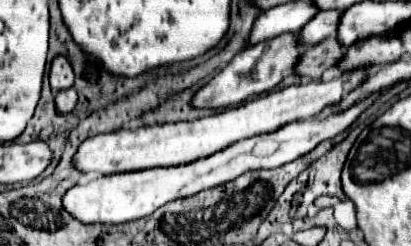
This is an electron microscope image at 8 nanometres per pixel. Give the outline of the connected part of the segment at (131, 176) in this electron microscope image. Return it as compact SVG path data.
M372 94L364 98L362 102L354 104L346 112L330 114L330 116L316 116L308 122L290 122L276 132L254 136L242 142L236 142L208 158L182 164L182 166L170 166L170 168L148 168L134 172L122 172L122 174L102 175L97 172L89 172L82 176L79 184L72 186L64 198L64 210L78 218L82 224L122 224L130 220L138 220L144 216L150 216L154 210L164 206L170 200L186 198L190 194L202 192L206 188L214 188L218 184L230 182L244 174L246 170L258 170L258 168L278 168L286 162L292 162L304 154L308 154L314 146L318 146L322 140L334 138L336 134L344 132L362 110L366 110L378 94Z

